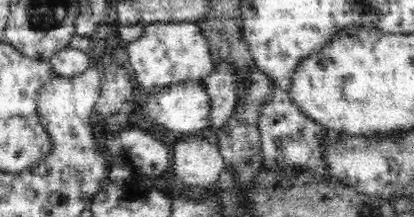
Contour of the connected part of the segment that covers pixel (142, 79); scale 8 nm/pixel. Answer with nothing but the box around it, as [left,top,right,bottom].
[124,22,215,95]

